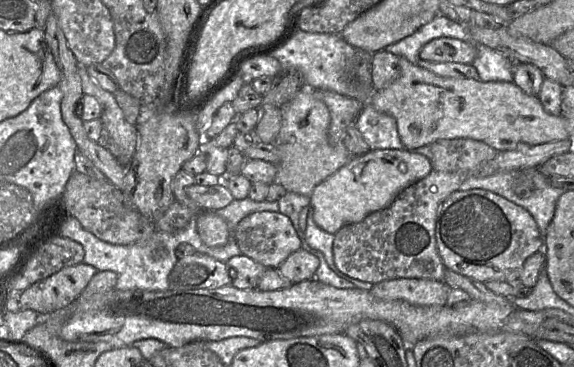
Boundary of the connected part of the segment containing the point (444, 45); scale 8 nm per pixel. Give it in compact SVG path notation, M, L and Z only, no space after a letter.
M440 37L426 43L420 51L421 60L471 64L477 56L477 47L471 41Z

